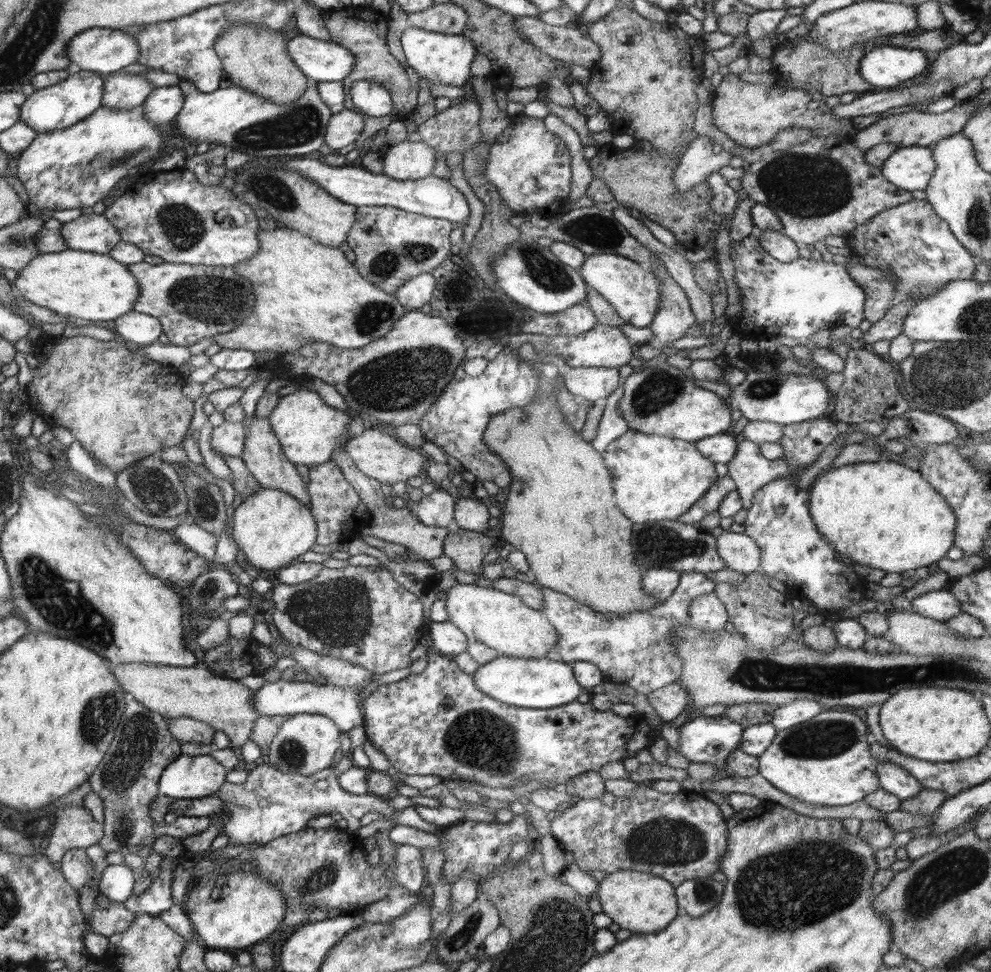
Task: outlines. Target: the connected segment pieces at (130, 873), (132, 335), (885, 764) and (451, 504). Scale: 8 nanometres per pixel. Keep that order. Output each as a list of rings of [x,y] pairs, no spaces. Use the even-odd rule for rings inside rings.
[[[126,864],[108,865],[99,880],[99,892],[111,902],[123,903],[133,895],[134,871]]]
[[[134,310],[114,319],[114,324],[116,332],[125,340],[140,346],[153,344],[164,333],[160,319]]]
[[[890,761],[876,762],[876,774],[880,786],[901,801],[914,798],[923,789],[920,782],[914,779],[904,768],[898,767]]]
[[[437,486],[433,493],[424,495],[412,509],[415,517],[426,526],[449,528],[454,522],[455,498]]]

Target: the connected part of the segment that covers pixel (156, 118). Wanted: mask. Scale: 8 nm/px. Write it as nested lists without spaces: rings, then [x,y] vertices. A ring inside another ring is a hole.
[[[178,85],[154,87],[143,104],[143,113],[154,126],[174,120],[184,102],[184,93]]]

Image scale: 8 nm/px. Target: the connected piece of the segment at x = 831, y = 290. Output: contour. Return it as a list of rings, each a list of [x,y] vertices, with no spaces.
[[[757,231],[744,238],[740,244],[731,244],[730,258],[734,262],[734,283],[742,291],[740,300],[741,311],[731,324],[735,333],[741,337],[764,339],[766,337],[792,336],[800,341],[800,345],[808,346],[812,353],[811,365],[819,365],[828,372],[842,372],[844,360],[834,353],[829,353],[813,343],[809,338],[814,336],[824,325],[830,329],[838,324],[859,325],[864,320],[864,305],[866,294],[862,287],[848,274],[846,264],[838,264],[836,260],[828,263],[813,259],[800,258],[799,260],[784,263],[776,261],[758,242]]]

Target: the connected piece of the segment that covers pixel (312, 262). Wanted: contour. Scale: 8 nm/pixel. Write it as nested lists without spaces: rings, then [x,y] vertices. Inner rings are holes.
[[[281,226],[274,230],[260,229],[258,239],[261,240],[258,254],[232,266],[236,274],[252,284],[251,293],[256,297],[256,304],[249,317],[233,331],[212,336],[214,342],[223,349],[249,350],[254,353],[274,351],[280,354],[280,351],[294,352],[308,341],[327,342],[343,349],[357,349],[384,337],[392,330],[395,322],[404,316],[406,310],[400,306],[401,303],[394,294],[386,294],[382,288],[374,287],[373,283],[364,279],[339,247],[324,246],[298,230]]]

